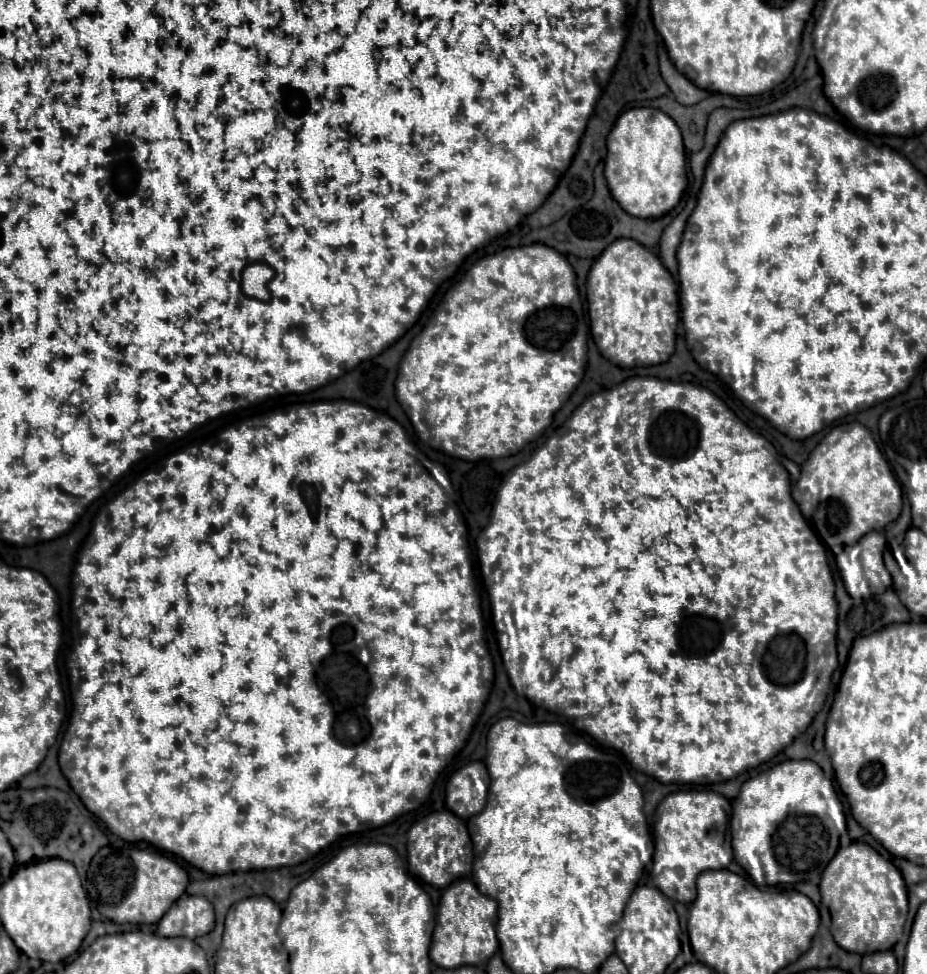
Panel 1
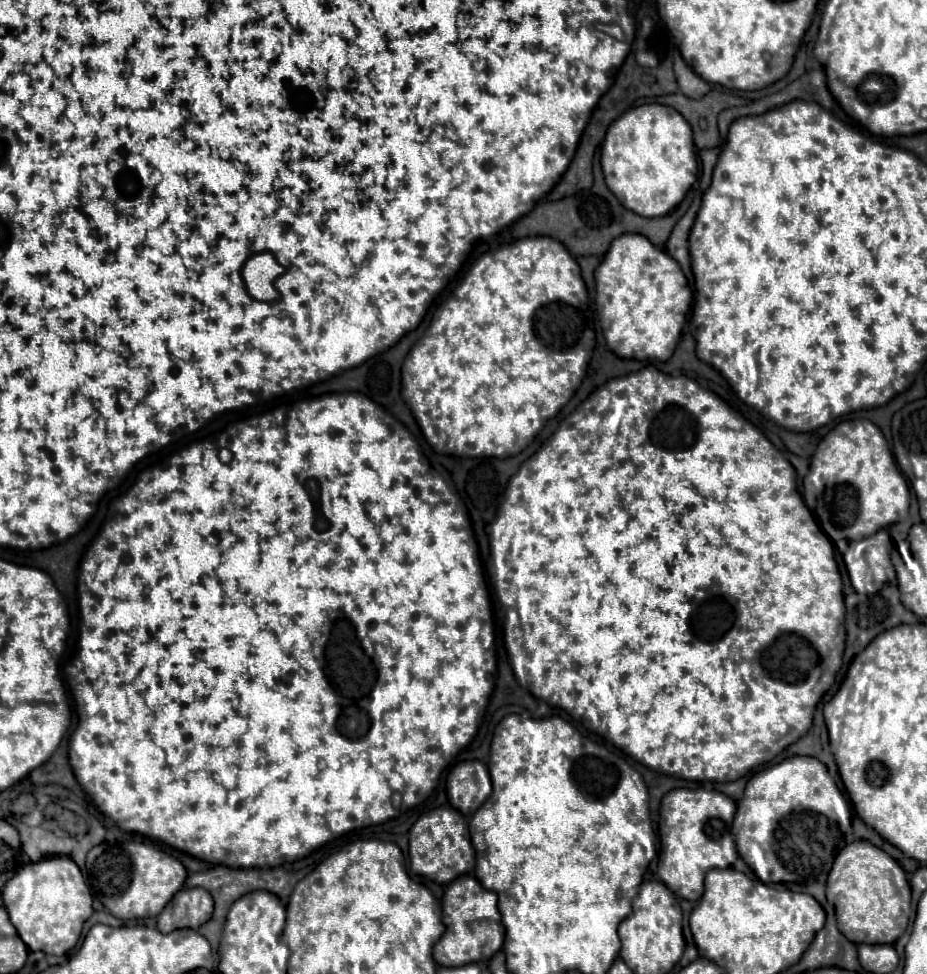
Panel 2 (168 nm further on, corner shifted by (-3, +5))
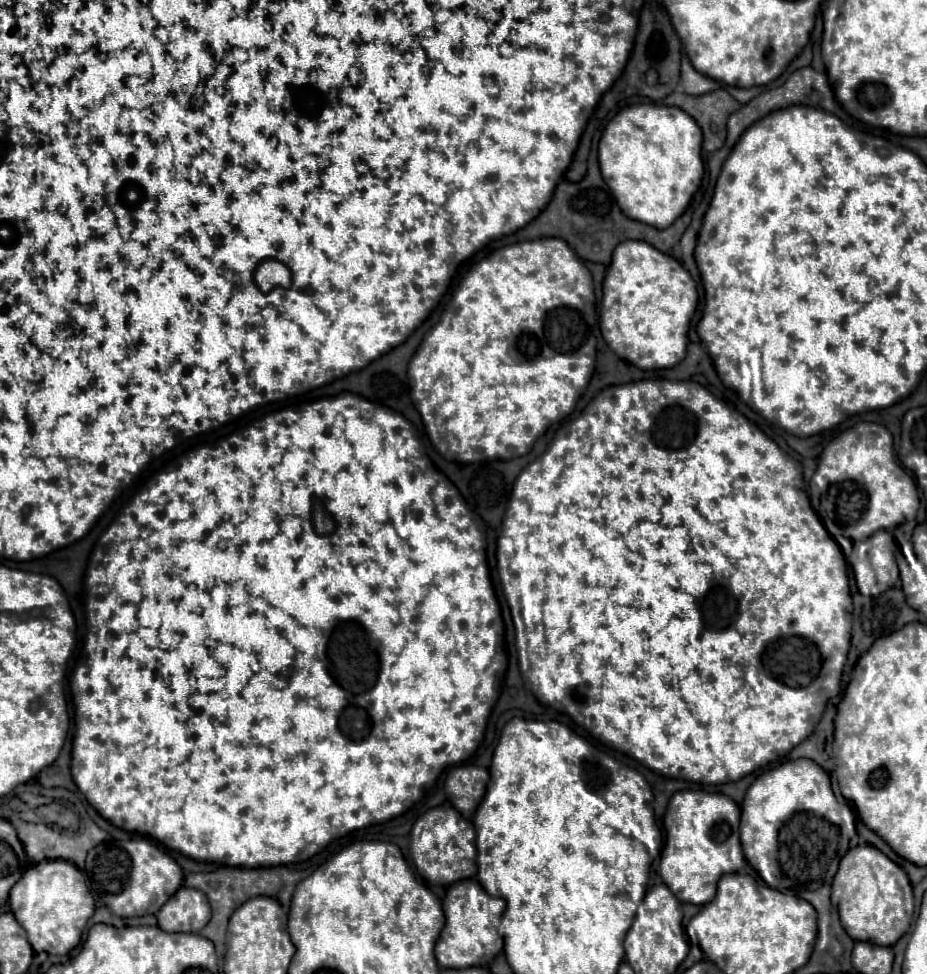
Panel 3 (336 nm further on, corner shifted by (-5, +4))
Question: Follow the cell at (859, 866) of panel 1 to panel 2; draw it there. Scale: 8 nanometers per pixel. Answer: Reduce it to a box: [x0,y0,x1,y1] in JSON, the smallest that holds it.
[827,841,911,943]

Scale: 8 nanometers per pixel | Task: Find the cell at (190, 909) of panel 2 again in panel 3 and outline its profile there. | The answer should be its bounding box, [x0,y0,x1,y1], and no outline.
[159,886,211,932]

